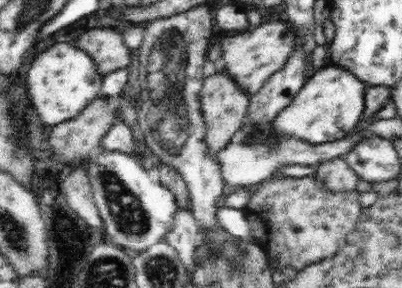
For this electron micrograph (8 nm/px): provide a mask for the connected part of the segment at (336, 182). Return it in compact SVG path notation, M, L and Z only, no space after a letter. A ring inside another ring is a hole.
M342 156L321 162L315 175L317 179L324 181L327 189L331 191L355 190L360 180L359 175L351 170Z

